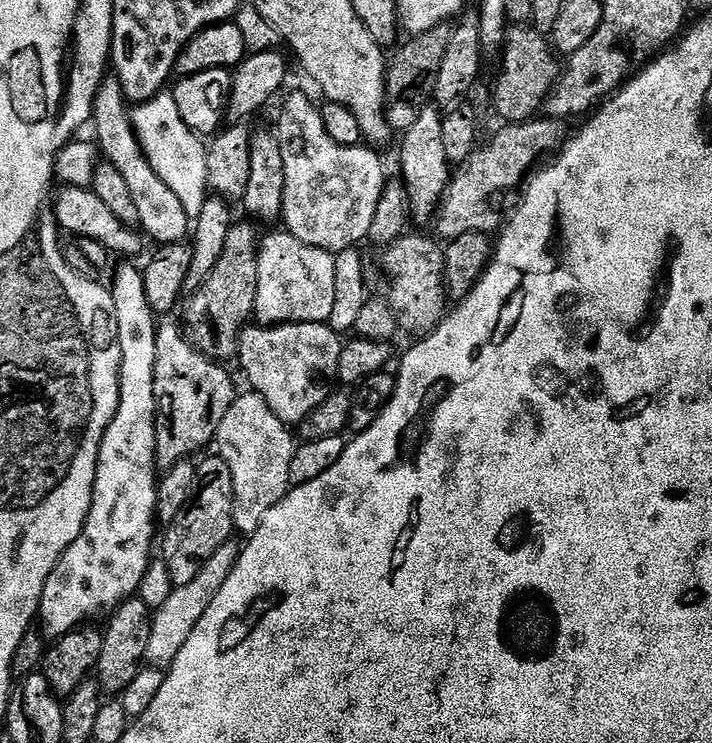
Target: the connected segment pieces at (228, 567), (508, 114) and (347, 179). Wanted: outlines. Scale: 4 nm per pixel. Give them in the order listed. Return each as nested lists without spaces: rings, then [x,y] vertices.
[[[229,542],[214,550],[214,555],[205,562],[198,570],[198,575],[191,582],[186,582],[186,586],[175,586],[172,593],[164,600],[164,605],[158,607],[152,614],[152,629],[150,638],[146,646],[145,661],[152,666],[171,665],[174,658],[178,658],[178,650],[186,646],[186,638],[194,634],[194,626],[198,626],[202,614],[206,614],[210,602],[218,598],[218,590],[222,590],[222,585],[226,583],[226,578],[234,570],[234,566],[240,557],[241,545],[236,542]]]
[[[512,26],[504,35],[504,46],[499,53],[500,70],[496,78],[496,112],[504,124],[524,124],[533,119],[540,107],[545,107],[562,71],[561,61],[549,37],[532,26]]]
[[[300,92],[294,93],[285,102],[280,112],[280,125],[274,128],[274,135],[280,140],[282,162],[286,162],[286,190],[282,198],[282,224],[286,231],[307,246],[333,254],[363,245],[368,240],[370,222],[374,222],[374,210],[386,187],[384,164],[376,153],[379,151],[360,144],[338,146],[338,142],[326,134],[326,122],[322,122],[318,104]]]

